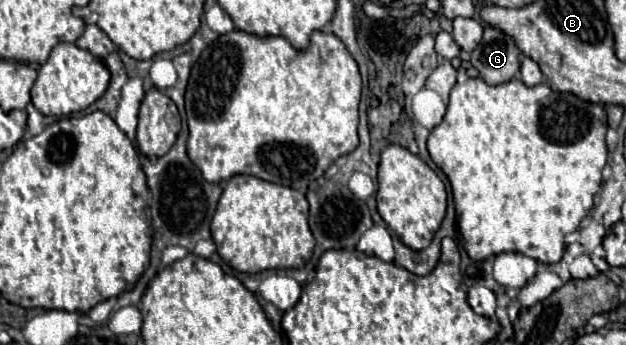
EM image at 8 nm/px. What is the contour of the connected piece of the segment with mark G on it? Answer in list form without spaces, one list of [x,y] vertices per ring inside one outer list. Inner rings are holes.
[[[484,28],[482,42],[472,50],[470,64],[490,86],[510,82],[520,70],[520,50],[512,36],[498,28]]]

